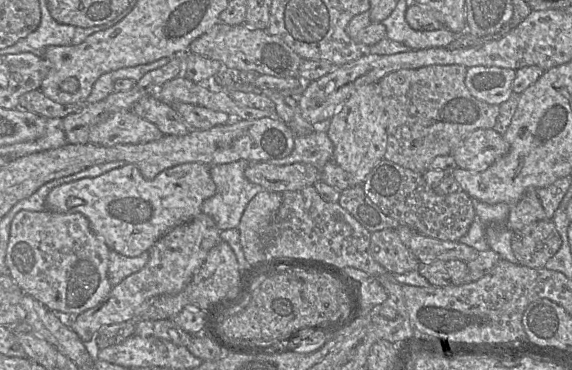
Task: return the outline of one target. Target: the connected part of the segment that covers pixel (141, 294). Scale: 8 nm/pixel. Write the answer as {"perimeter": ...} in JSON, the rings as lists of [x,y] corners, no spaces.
{"perimeter":[[[204,213],[173,228],[148,250],[149,260],[141,270],[127,276],[114,286],[108,296],[98,305],[73,316],[70,323],[71,329],[88,345],[103,326],[124,321],[136,321],[139,316],[139,308],[149,299],[182,291],[203,264],[209,251],[220,241],[220,230],[214,220]]]}

